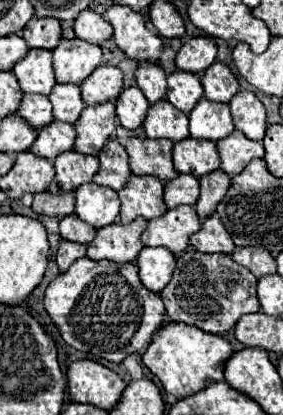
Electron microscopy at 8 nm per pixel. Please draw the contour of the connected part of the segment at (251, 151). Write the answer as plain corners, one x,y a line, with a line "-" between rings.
233,130
227,138
217,142
221,156
221,170
229,176
237,176
253,158
263,158
263,142
253,142
239,130

